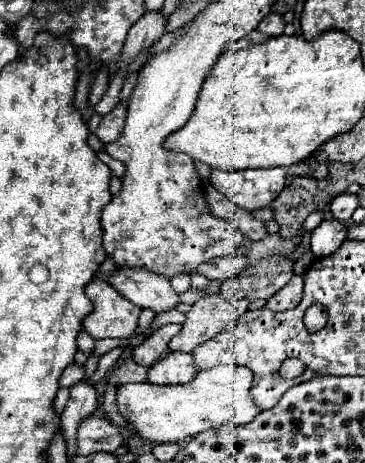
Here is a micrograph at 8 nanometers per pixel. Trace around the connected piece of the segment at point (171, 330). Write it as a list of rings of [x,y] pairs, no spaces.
[[[166,324],[162,328],[158,328],[150,338],[146,338],[140,346],[134,348],[134,360],[140,366],[152,366],[156,364],[166,352],[168,352],[168,342],[172,340],[172,336],[176,336],[180,332],[180,324]]]

